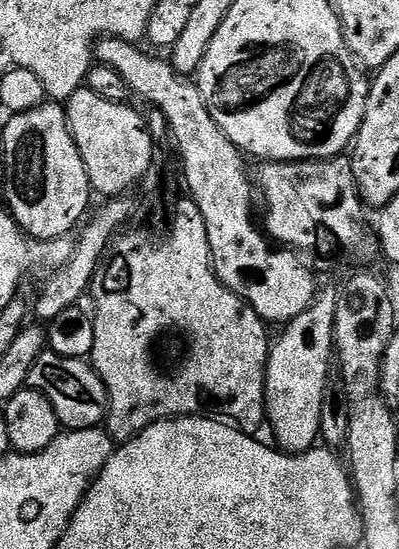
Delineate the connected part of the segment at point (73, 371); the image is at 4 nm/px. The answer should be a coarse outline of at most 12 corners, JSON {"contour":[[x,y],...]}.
{"contour":[[47,351],[28,385],[67,430],[106,420],[110,396],[89,360]]}

